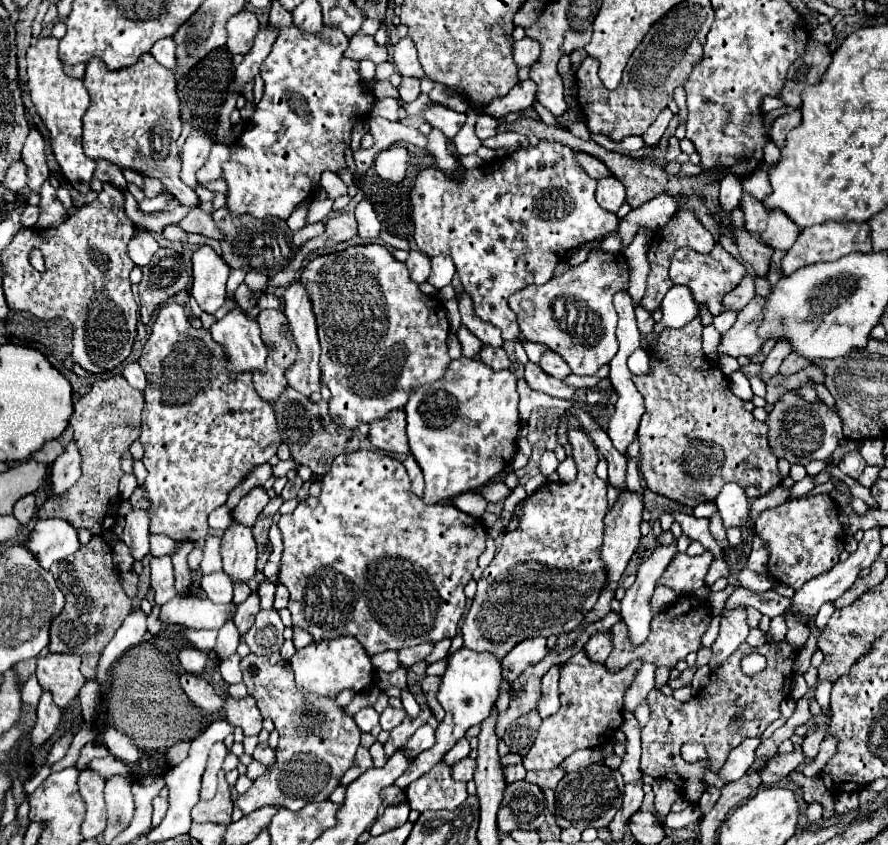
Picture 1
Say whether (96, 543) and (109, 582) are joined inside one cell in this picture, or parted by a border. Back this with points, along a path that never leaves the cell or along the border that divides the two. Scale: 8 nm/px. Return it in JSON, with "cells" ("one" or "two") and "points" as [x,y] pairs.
{"cells":"one","points":[[99,563]]}

